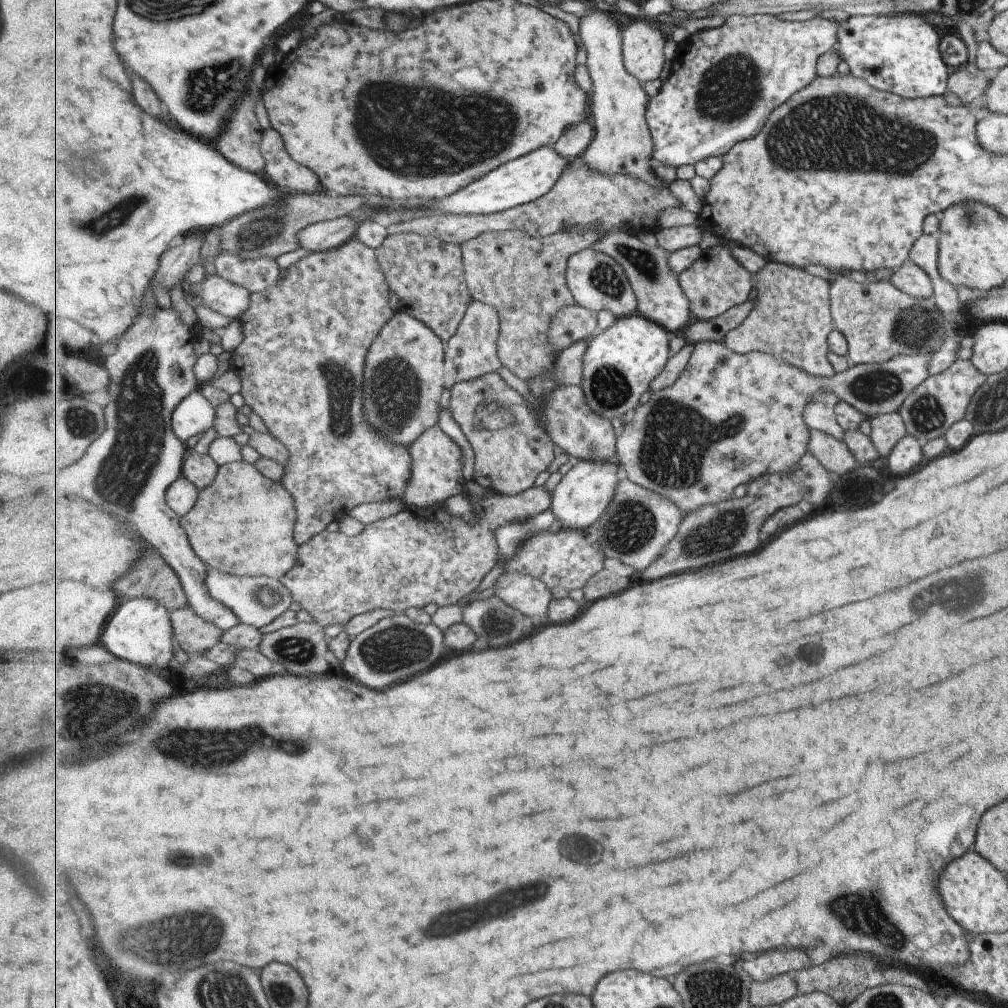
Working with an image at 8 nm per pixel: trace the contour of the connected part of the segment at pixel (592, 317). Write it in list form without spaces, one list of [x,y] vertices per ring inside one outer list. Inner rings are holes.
[[[575,304],[557,312],[550,325],[550,343],[560,356],[573,343],[593,338],[598,332],[596,312]]]

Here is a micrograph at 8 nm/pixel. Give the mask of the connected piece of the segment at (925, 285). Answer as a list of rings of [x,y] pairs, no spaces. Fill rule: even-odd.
[[[909,260],[903,261],[901,266],[893,271],[889,281],[897,290],[916,299],[929,299],[934,294],[929,277]]]

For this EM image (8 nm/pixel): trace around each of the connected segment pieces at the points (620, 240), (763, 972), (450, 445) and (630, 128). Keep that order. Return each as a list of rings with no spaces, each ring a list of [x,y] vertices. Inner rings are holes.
[[[617,227],[605,229],[591,246],[595,250],[613,257],[627,273],[628,280],[638,298],[638,308],[643,316],[661,325],[669,332],[681,331],[691,320],[692,308],[686,292],[681,286],[679,275],[671,270],[668,252],[658,244],[651,246],[635,234],[629,234]]]
[[[786,949],[777,952],[763,952],[755,960],[745,960],[745,971],[755,981],[765,982],[777,975],[795,973],[811,967],[811,958],[804,950]]]
[[[438,425],[425,431],[409,449],[413,463],[412,482],[403,498],[403,502],[409,508],[419,507],[425,510],[441,506],[448,498],[467,492],[467,482],[463,476],[463,466],[465,466],[463,450]]]
[[[591,9],[585,17],[579,18],[579,36],[588,52],[587,66],[592,76],[593,92],[590,94],[590,120],[594,125],[595,136],[589,148],[582,154],[582,162],[594,171],[606,175],[633,175],[657,189],[665,188],[658,179],[653,166],[649,164],[654,158],[656,144],[647,120],[650,96],[637,77],[628,71],[624,63],[623,32],[613,19],[611,12]]]

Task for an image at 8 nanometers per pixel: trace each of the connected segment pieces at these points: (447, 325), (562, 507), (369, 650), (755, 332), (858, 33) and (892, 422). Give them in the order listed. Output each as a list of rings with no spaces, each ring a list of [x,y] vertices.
[[[415,233],[389,235],[376,250],[381,268],[388,277],[390,290],[399,298],[398,310],[405,311],[423,321],[441,340],[447,343],[456,335],[457,329],[464,320],[469,305],[473,302],[472,291],[467,283],[464,268],[464,253],[461,245],[439,240],[436,236],[425,236]]]
[[[581,460],[564,474],[552,492],[551,510],[560,521],[561,528],[580,531],[591,530],[597,526],[601,515],[608,510],[609,504],[616,496],[618,490],[620,462],[604,460]]]
[[[394,614],[355,637],[340,670],[373,690],[385,690],[391,684],[409,680],[429,670],[441,660],[444,646],[444,631],[437,625],[422,624],[404,614]]]
[[[768,261],[761,271],[753,274],[753,280],[755,286],[758,286],[756,303],[741,326],[728,332],[723,343],[741,355],[754,352],[772,354],[814,377],[831,378],[835,367],[828,359],[828,336],[836,328],[836,324],[833,324],[831,305],[828,303],[828,291],[831,288],[829,282],[809,274],[804,269],[773,261]]]
[[[910,14],[885,15],[848,15],[840,16],[836,30],[835,52],[845,61],[848,71],[855,78],[864,80],[874,89],[896,94],[904,99],[923,98],[943,95],[946,80],[951,68],[941,61],[937,45],[937,30],[923,21],[922,16]]]
[[[885,413],[869,418],[870,440],[878,456],[886,457],[893,445],[906,435],[904,422],[899,413]]]

